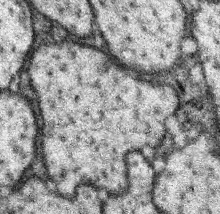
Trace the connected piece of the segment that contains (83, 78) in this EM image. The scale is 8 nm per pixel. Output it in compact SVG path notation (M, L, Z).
M75 42L39 46L29 60L29 80L41 102L47 174L65 198L73 198L81 184L105 188L109 194L125 192L125 156L129 150L159 146L165 136L165 118L179 108L171 86L131 78L101 50Z

